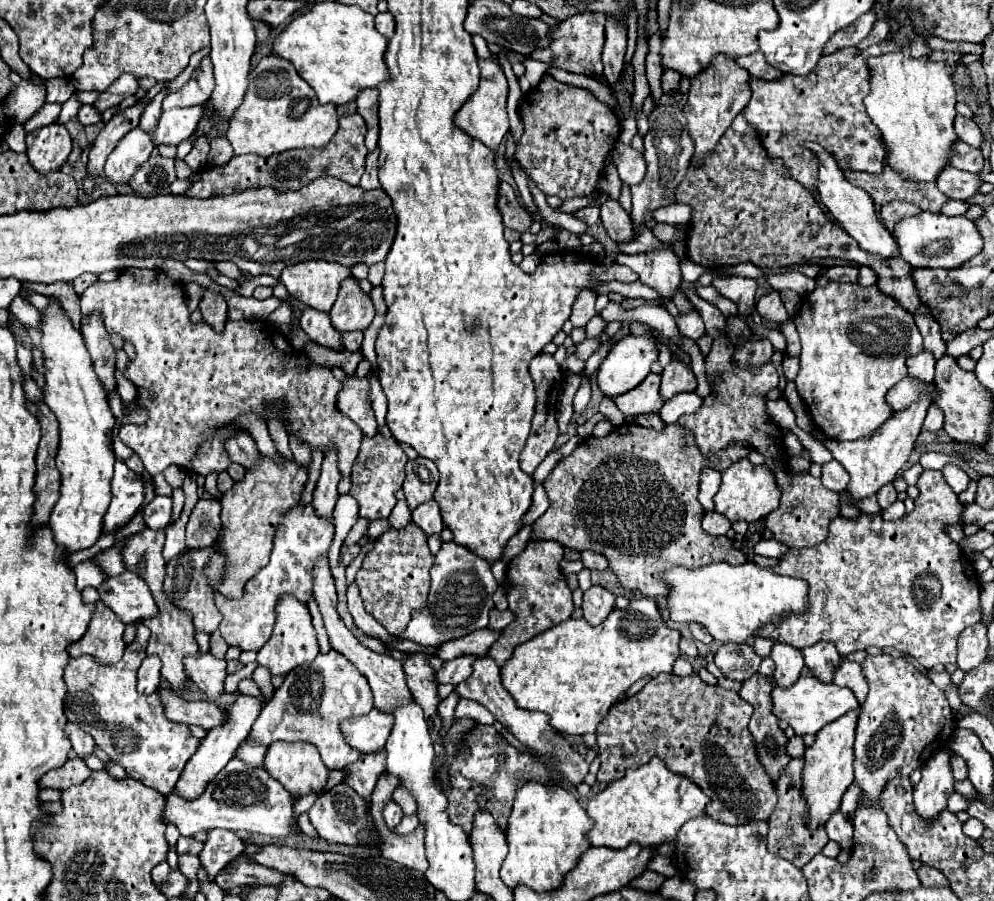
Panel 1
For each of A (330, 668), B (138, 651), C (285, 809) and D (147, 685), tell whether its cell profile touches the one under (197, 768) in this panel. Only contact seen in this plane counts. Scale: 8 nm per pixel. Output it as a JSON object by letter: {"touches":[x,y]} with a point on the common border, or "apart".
{"A":{"touches":[255,721]},"B":{"touches":[185,764]},"C":{"touches":[207,784]},"D":"apart"}

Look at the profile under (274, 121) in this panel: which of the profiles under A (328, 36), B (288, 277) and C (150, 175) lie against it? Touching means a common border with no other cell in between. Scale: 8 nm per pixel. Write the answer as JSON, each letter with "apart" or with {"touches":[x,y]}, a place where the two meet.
{"A":{"touches":[304,79]},"B":"apart","C":"apart"}

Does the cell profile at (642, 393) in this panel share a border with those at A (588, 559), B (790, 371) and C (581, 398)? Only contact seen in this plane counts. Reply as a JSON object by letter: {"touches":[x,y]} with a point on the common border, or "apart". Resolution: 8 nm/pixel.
{"A":"apart","B":"apart","C":"apart"}

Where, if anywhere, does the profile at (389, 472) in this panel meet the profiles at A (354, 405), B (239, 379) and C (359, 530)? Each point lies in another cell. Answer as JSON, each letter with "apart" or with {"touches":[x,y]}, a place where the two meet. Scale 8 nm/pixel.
{"A":{"touches":[370,436]},"B":{"touches":[357,455]},"C":{"touches":[365,517]}}

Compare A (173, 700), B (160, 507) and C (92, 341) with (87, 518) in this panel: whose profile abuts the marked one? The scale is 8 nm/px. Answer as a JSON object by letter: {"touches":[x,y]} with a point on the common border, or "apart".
{"A":"apart","B":"apart","C":{"touches":[92,363]}}

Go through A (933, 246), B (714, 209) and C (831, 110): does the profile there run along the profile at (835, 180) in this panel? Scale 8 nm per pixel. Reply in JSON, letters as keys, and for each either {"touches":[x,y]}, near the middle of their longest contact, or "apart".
{"A":{"touches":[896,242]},"B":{"touches":[848,233]},"C":{"touches":[818,159]}}

